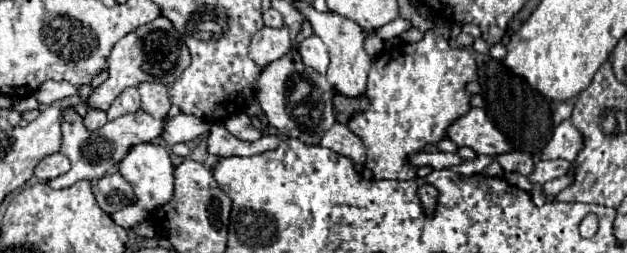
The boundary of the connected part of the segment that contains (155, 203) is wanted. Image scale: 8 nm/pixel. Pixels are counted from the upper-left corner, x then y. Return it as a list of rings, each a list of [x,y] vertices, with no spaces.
[[[144,142],[144,144],[130,148],[126,158],[120,162],[120,174],[130,182],[134,190],[134,198],[136,198],[130,206],[122,208],[118,214],[112,216],[112,220],[126,230],[136,226],[142,220],[148,220],[158,208],[168,204],[174,196],[174,166],[170,162],[168,152],[158,144]]]

